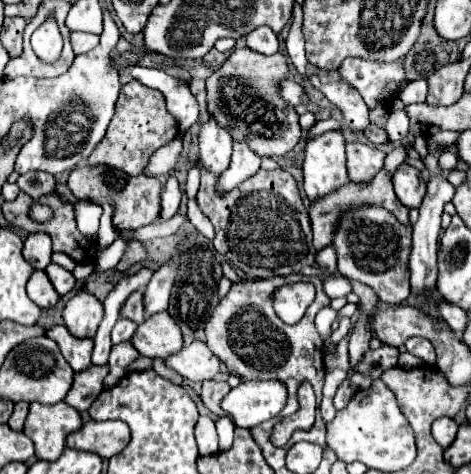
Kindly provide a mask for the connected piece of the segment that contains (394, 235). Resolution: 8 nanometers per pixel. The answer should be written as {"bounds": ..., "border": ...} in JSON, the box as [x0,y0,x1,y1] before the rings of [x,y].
{"bounds":[332,206,410,306],"border":[[[370,206],[346,212],[332,244],[338,252],[338,272],[342,276],[370,286],[378,298],[390,306],[400,306],[410,296],[410,272],[406,272],[406,260],[410,256],[410,226],[400,224],[384,208]]]}

